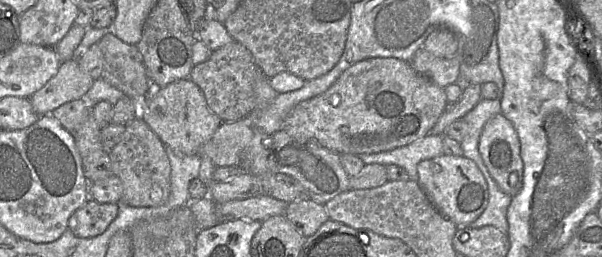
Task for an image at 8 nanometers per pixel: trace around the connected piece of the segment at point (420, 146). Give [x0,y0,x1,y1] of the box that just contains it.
[360,134,443,181]

